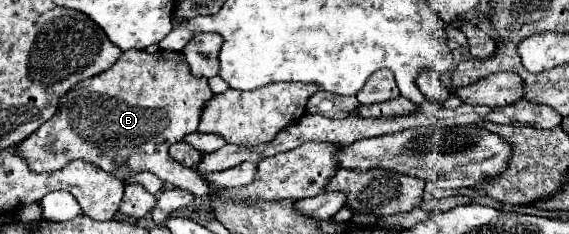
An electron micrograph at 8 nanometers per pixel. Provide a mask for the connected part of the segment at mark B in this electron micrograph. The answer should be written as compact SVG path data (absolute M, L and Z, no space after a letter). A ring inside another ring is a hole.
M129 50L123 52L109 70L95 74L87 78L87 82L79 82L75 88L71 88L59 100L59 110L53 114L53 118L41 124L39 130L35 130L17 146L17 156L21 156L33 172L55 172L73 160L91 162L121 180L127 180L139 172L153 172L163 182L195 194L195 200L207 198L209 186L203 182L203 178L195 170L175 162L167 150L171 144L197 130L203 102L207 102L211 96L213 92L207 80L191 76L181 52L157 50L155 54L147 54L145 50Z

